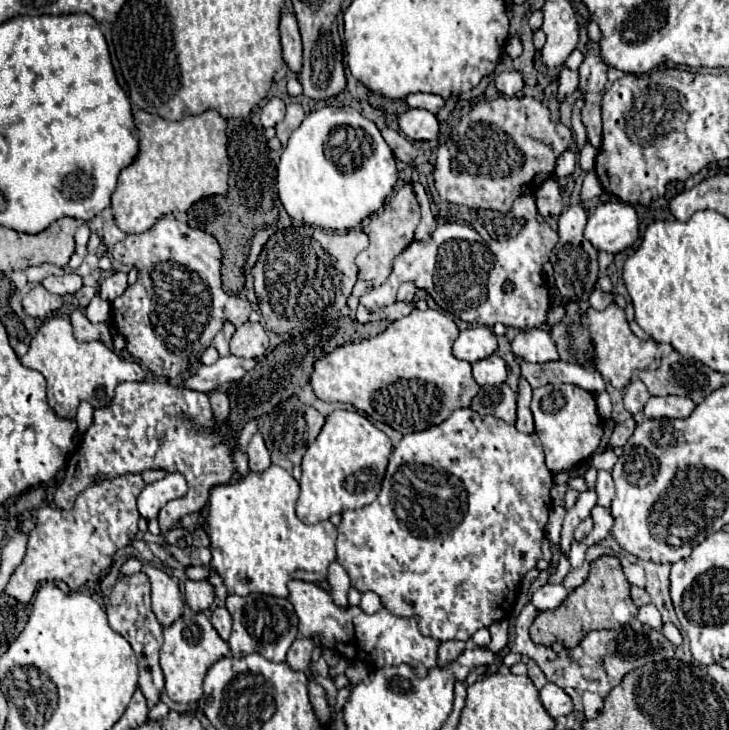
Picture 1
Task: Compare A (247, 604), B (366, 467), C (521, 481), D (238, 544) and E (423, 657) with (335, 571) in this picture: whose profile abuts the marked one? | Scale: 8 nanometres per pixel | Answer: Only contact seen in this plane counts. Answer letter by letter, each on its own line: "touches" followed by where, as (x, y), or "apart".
A: apart
B: apart
C: touches (345, 570)
D: touches (328, 568)
E: touches (336, 602)

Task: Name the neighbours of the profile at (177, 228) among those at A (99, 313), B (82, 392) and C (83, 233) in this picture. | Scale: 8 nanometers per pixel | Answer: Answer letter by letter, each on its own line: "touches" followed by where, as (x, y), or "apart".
A: touches (111, 312)
B: touches (138, 361)
C: apart

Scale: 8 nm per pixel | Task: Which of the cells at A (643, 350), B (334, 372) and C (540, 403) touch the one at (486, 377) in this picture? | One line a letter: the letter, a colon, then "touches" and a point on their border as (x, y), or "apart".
A: apart
B: touches (473, 375)
C: apart

